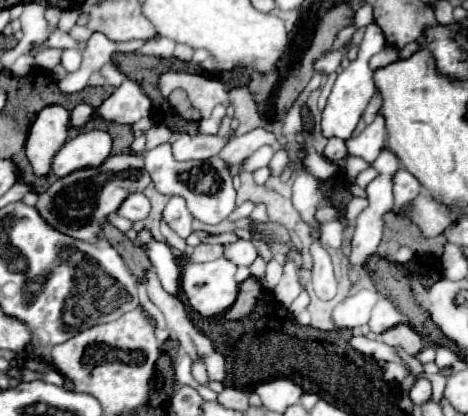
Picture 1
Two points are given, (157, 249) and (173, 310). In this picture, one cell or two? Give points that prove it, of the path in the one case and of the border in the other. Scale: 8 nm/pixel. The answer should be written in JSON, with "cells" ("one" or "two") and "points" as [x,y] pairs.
{"cells":"two","points":[[152,270],[157,274],[158,280],[160,280],[162,288],[166,292],[168,292],[170,296],[180,299]]}

